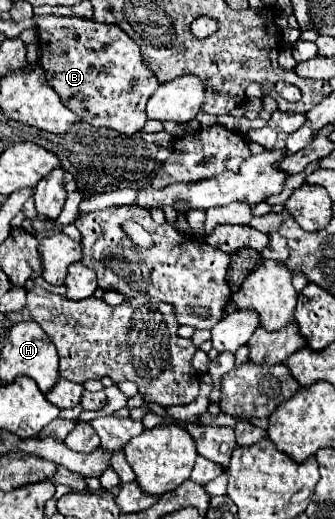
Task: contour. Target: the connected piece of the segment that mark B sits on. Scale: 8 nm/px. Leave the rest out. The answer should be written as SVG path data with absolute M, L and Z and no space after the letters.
M37 16L37 30L41 48L39 62L47 70L49 86L59 94L65 106L69 106L81 120L89 122L91 126L105 126L127 136L139 132L145 126L145 104L157 90L159 80L155 72L145 66L141 48L133 38L129 38L115 24L95 22L93 18L81 16Z

